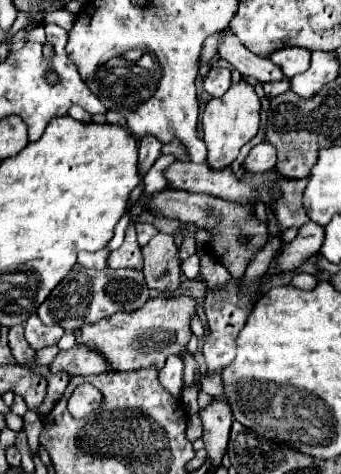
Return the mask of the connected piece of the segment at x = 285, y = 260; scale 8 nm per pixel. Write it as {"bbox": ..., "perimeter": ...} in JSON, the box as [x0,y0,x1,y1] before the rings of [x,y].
{"bbox":[277,222,325,270],"perimeter":[[[307,222],[303,228],[299,228],[297,238],[281,248],[277,270],[291,270],[301,266],[307,258],[311,258],[315,252],[321,250],[323,236],[325,236],[325,226],[317,222]]]}

